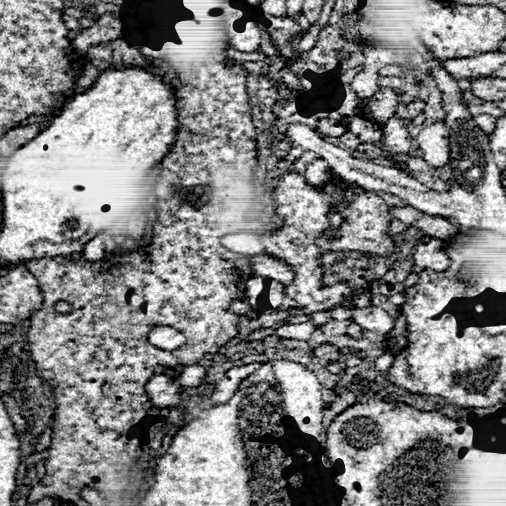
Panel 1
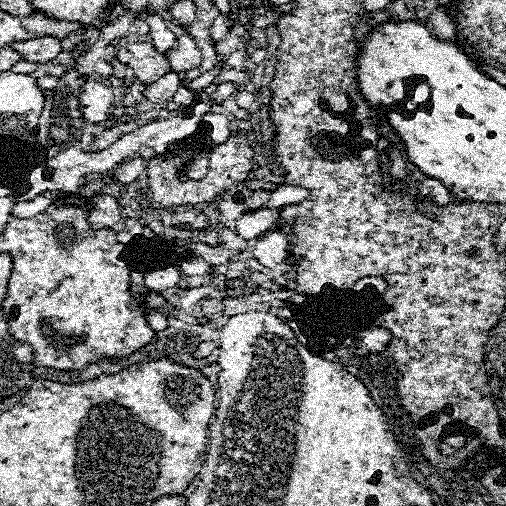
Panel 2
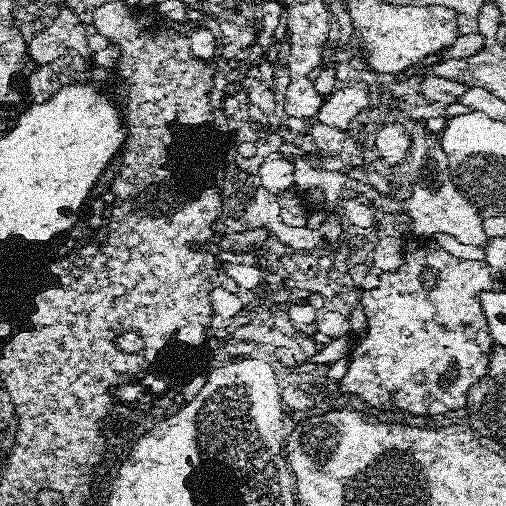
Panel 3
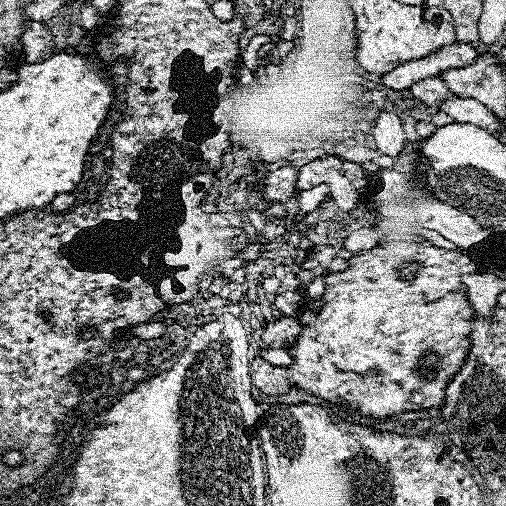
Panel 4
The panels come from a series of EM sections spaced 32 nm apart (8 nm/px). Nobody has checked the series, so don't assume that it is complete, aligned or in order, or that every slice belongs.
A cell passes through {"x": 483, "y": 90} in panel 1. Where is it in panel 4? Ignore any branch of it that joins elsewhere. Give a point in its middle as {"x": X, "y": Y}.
{"x": 430, "y": 91}

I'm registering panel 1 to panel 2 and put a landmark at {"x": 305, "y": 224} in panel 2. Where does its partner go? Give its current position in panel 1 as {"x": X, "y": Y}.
{"x": 229, "y": 272}

